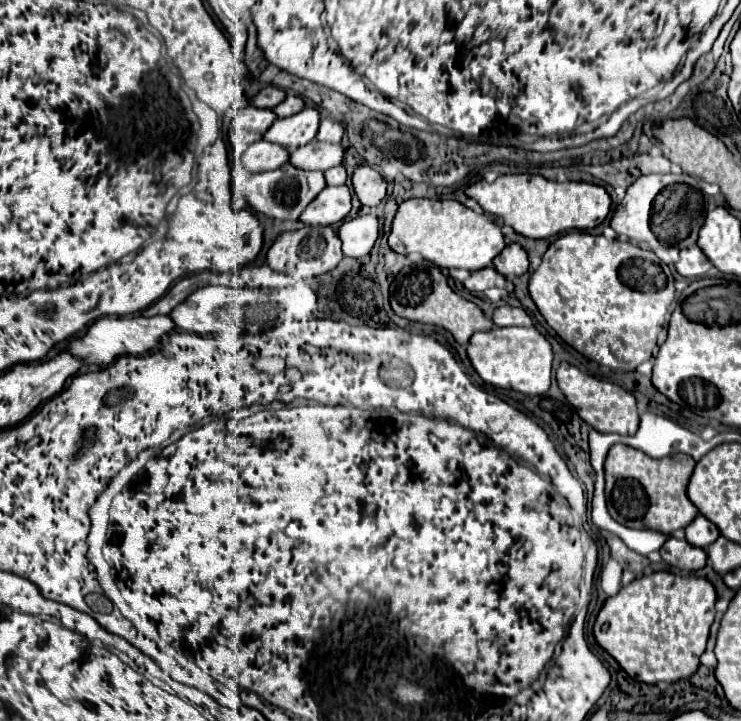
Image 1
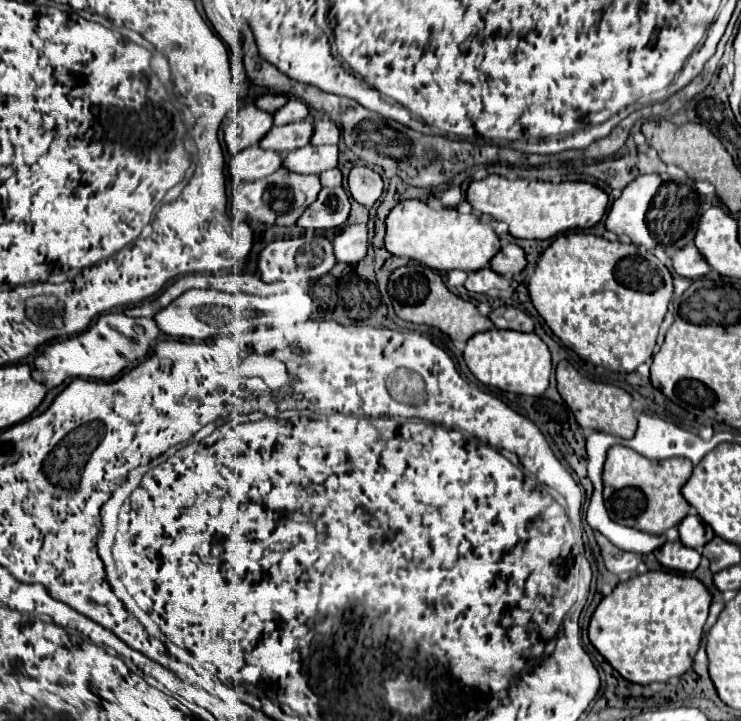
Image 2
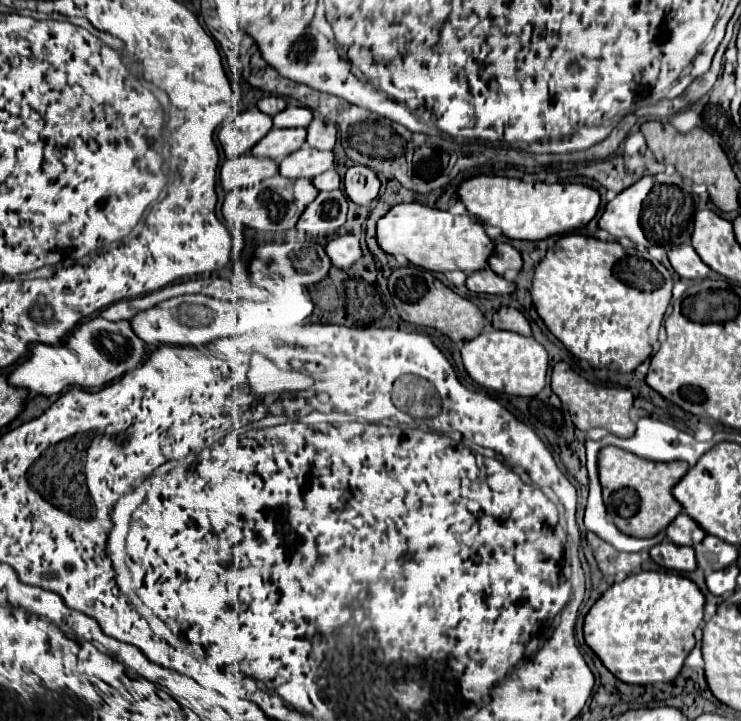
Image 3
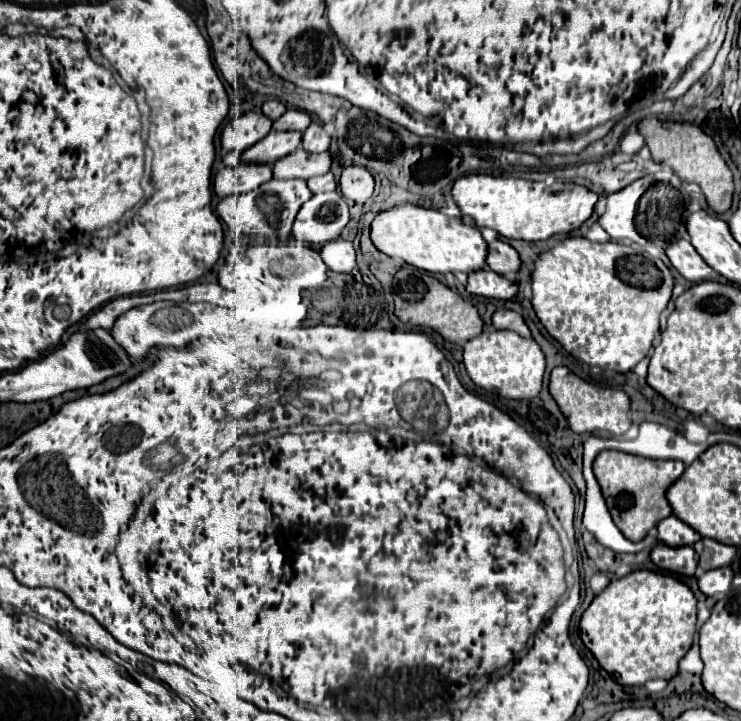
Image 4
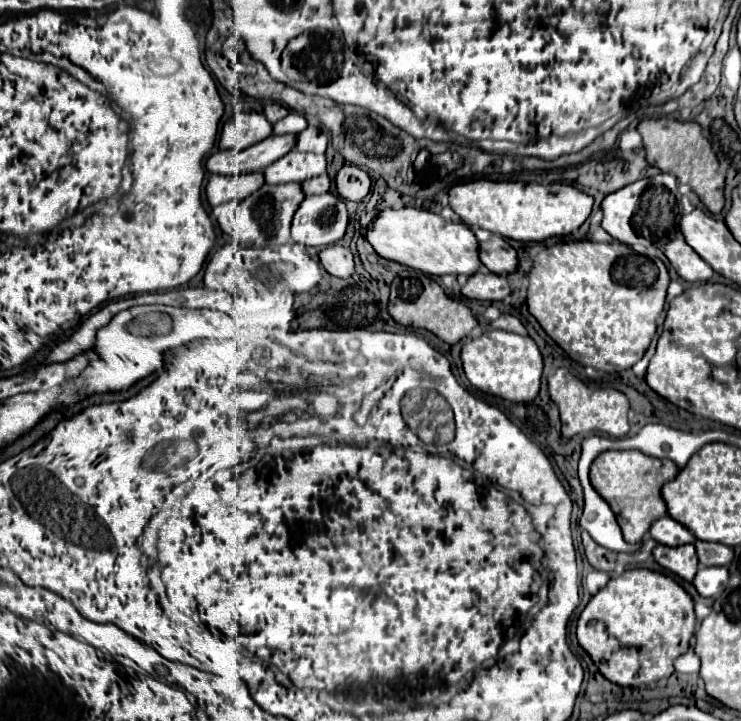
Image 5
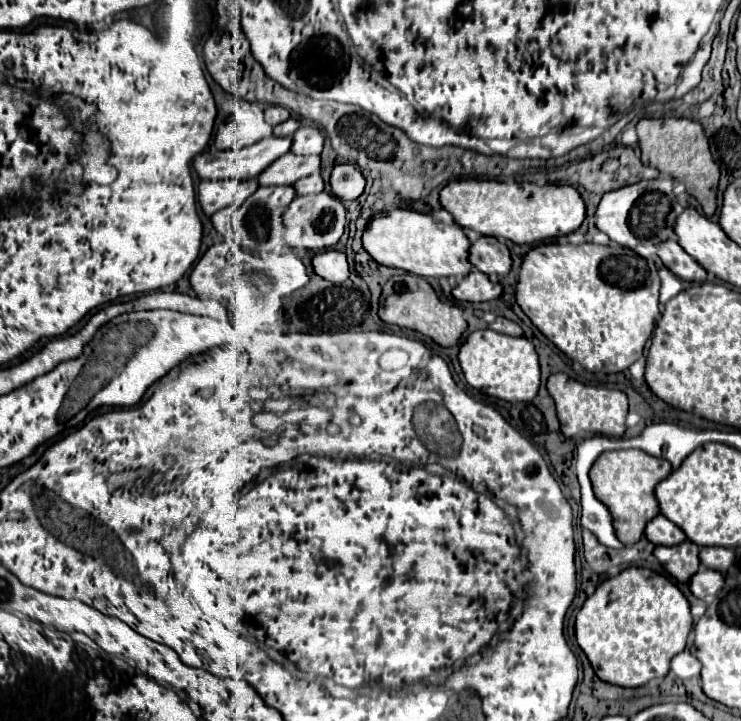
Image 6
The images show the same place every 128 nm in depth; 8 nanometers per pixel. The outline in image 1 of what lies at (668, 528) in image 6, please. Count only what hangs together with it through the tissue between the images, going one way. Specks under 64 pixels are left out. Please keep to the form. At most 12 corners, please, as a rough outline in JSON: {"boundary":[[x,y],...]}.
{"boundary":[[698,514],[686,526],[686,540],[706,548],[720,536],[716,524]]}

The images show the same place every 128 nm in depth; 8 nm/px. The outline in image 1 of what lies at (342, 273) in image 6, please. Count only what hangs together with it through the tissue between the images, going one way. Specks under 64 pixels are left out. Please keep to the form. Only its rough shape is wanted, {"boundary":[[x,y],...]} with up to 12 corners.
{"boundary":[[376,212],[338,230],[344,256],[366,256],[378,240]]}

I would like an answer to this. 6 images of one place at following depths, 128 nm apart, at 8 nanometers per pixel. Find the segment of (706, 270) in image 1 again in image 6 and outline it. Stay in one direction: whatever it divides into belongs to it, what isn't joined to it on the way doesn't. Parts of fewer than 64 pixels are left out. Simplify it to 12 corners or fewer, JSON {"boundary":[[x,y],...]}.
{"boundary":[[676,240],[662,242],[658,256],[664,266],[686,282],[706,282]]}

